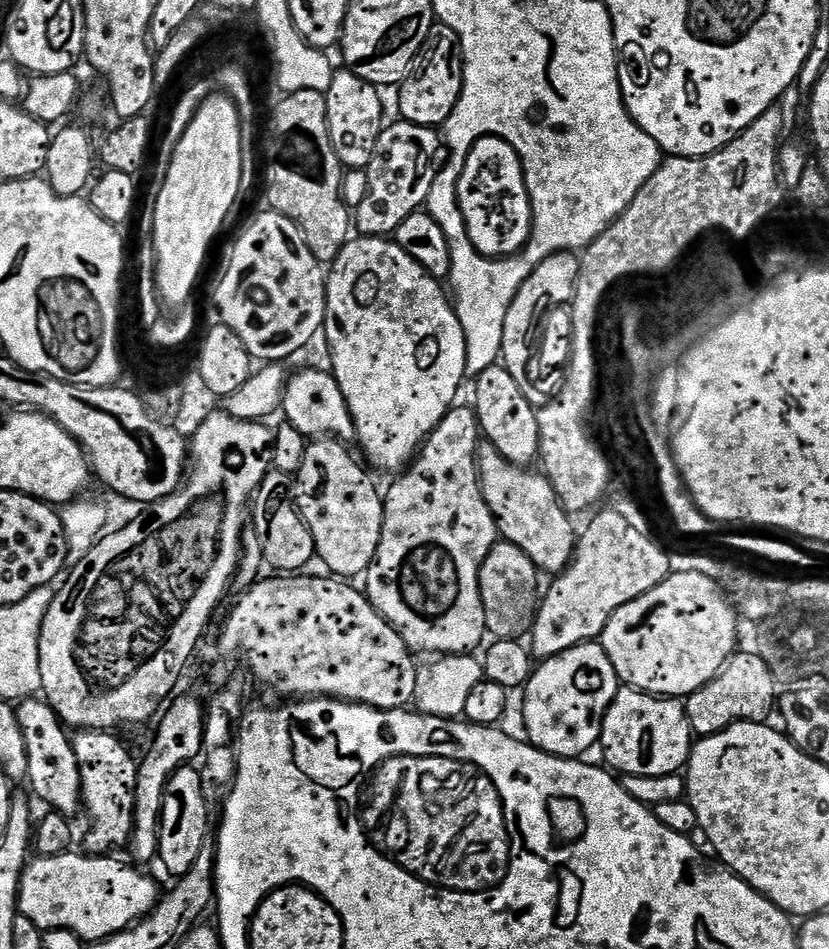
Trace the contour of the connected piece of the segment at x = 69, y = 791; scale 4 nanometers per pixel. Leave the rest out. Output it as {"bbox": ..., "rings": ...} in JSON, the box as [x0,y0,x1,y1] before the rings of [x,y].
{"bbox":[15,698,82,818],"rings":[[[29,698],[27,700],[21,700],[15,705],[15,710],[18,722],[22,726],[22,736],[26,738],[26,754],[28,755],[28,774],[26,777],[26,784],[29,784],[29,786],[32,787],[33,793],[31,792],[31,795],[33,797],[36,795],[38,799],[45,800],[45,802],[48,803],[47,807],[49,809],[58,811],[62,813],[63,816],[69,818],[75,817],[75,812],[77,811],[79,813],[82,808],[82,801],[80,799],[80,771],[78,770],[78,758],[72,749],[72,740],[70,739],[69,729],[66,727],[64,721],[60,719],[60,715],[57,714],[55,710],[48,705],[48,701],[43,698]]]}

